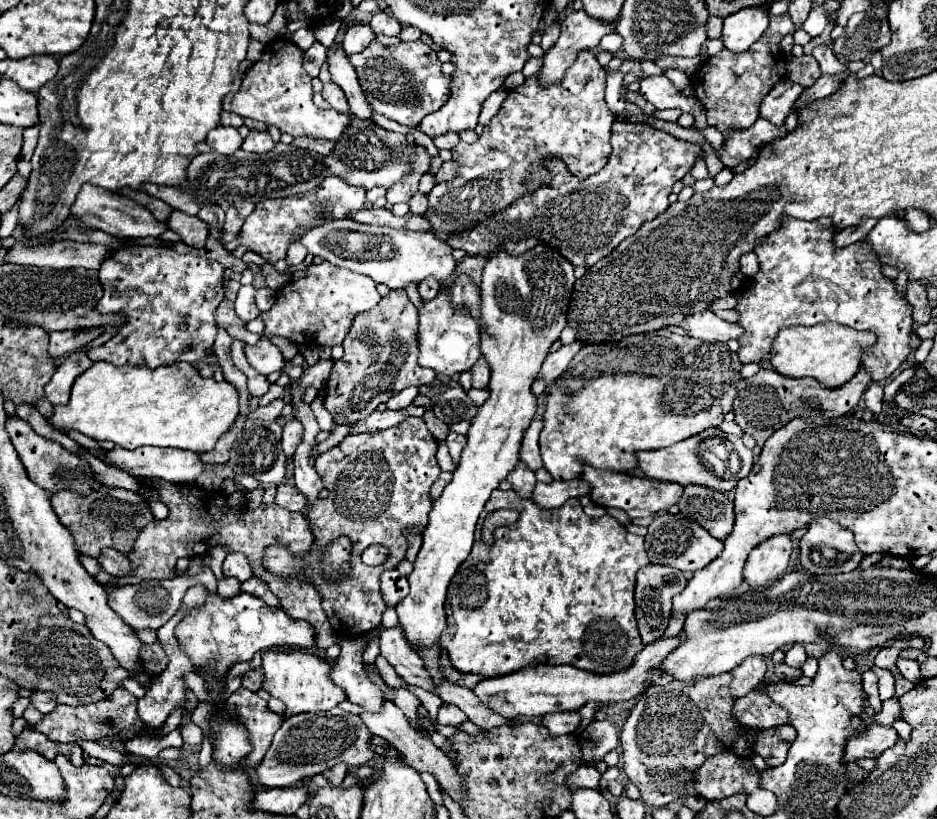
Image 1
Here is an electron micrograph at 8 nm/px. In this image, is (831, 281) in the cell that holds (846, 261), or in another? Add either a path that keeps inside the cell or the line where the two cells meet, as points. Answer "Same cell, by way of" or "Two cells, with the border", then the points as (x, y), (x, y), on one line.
Same cell, by way of (843, 273)

